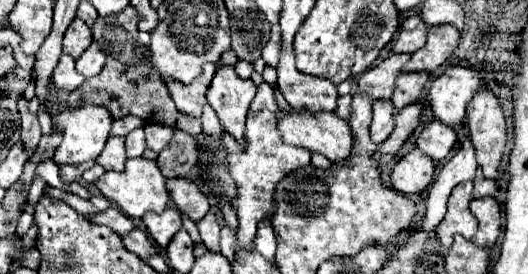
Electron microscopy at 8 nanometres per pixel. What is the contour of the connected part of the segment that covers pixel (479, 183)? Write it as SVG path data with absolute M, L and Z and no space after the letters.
M478 168L476 178L474 178L474 192L472 192L472 196L474 196L474 198L494 196L494 192L496 192L496 182L494 182L494 180L488 180L488 178L482 174L482 170Z

